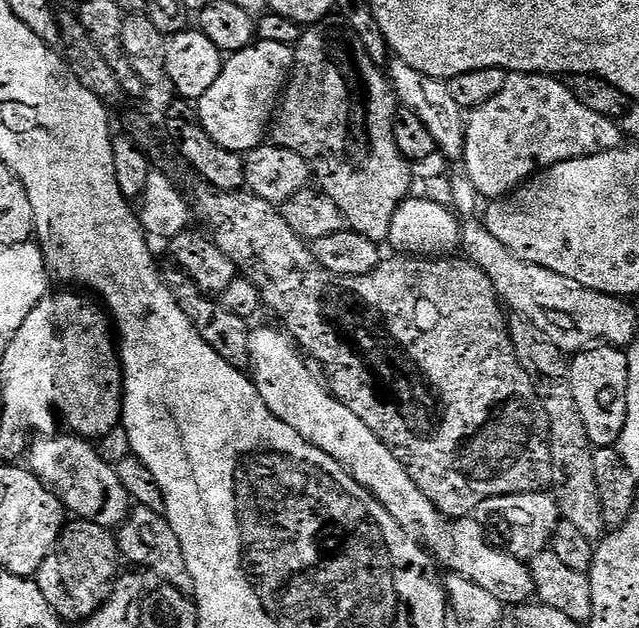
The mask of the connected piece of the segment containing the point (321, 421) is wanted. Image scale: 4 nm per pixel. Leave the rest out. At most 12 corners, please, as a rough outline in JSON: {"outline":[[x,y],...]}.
{"outline":[[253,328],[260,401],[325,453],[441,570],[504,607],[534,597],[525,562],[453,519],[279,328]]}

